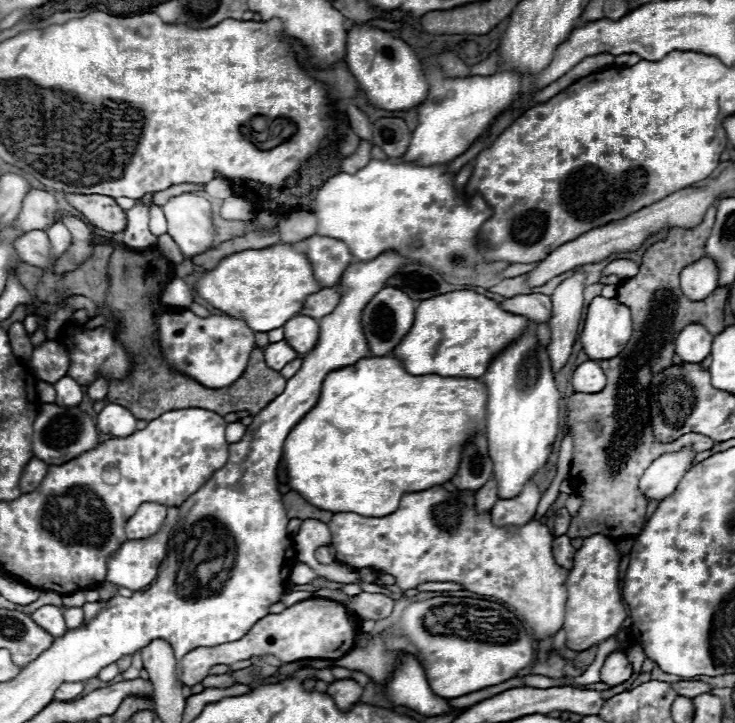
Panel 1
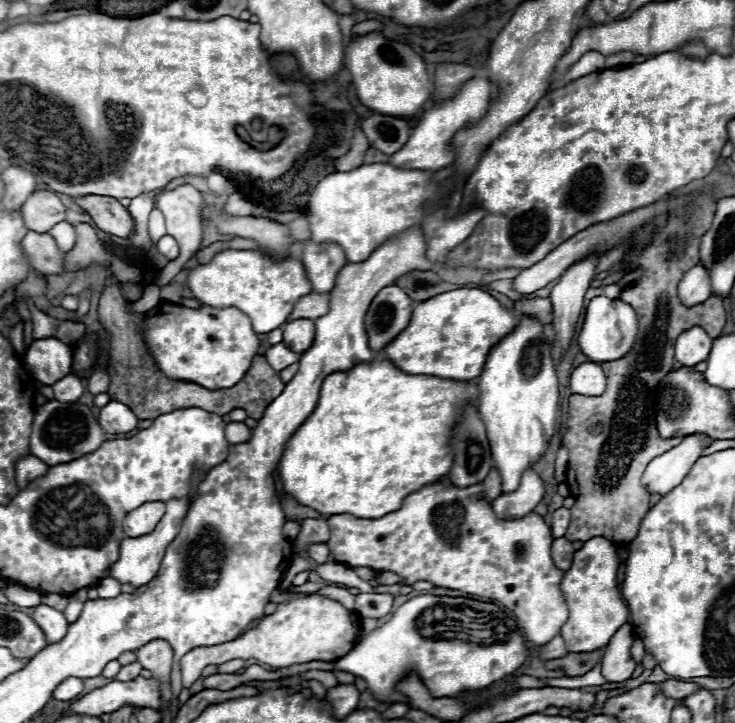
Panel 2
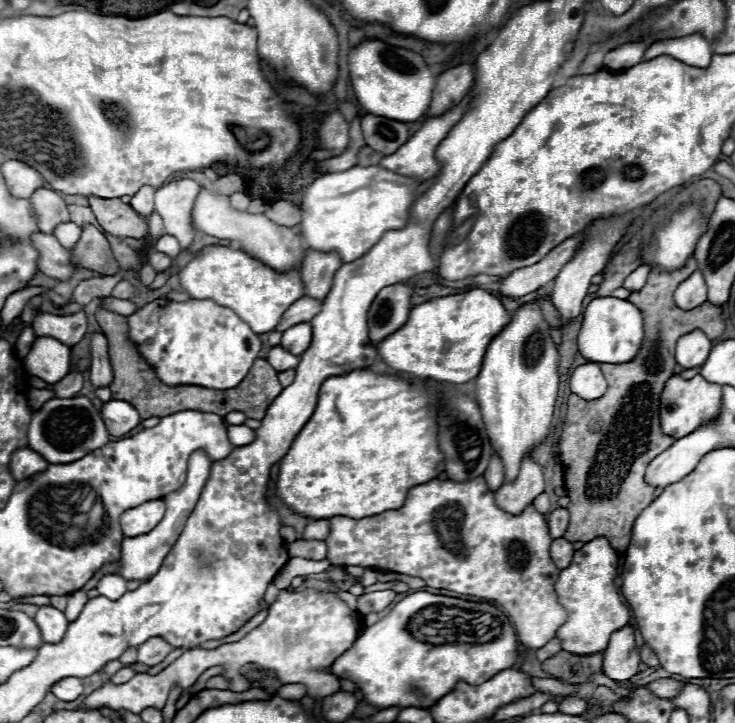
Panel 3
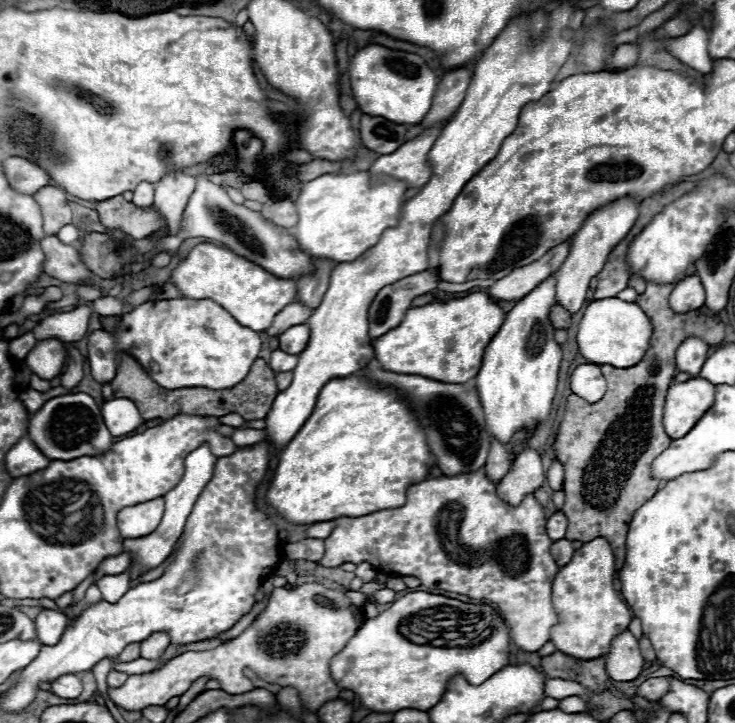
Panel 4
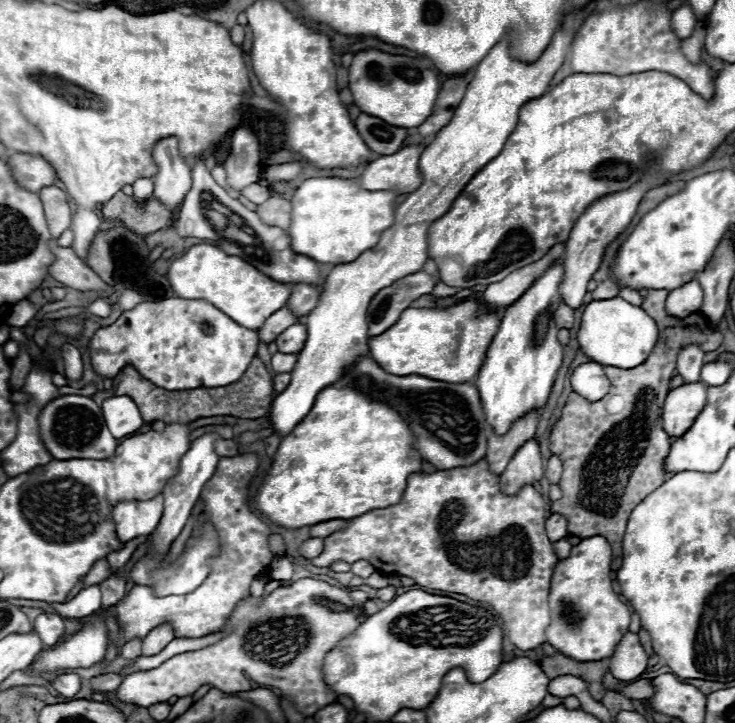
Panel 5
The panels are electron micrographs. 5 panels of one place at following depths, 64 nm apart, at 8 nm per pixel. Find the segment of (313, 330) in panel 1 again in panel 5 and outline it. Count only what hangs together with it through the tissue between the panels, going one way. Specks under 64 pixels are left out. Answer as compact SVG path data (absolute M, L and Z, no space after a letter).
M294 324L276 338L278 350L284 354L298 354L304 348L304 342L306 342L306 326L304 324Z

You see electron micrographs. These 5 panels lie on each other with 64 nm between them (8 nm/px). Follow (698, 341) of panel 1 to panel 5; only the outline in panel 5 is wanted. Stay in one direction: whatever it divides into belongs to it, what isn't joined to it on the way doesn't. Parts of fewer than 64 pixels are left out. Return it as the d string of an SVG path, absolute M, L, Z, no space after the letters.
M688 344L678 352L678 374L684 378L686 384L700 380L700 370L704 366L702 362L704 350L698 344Z

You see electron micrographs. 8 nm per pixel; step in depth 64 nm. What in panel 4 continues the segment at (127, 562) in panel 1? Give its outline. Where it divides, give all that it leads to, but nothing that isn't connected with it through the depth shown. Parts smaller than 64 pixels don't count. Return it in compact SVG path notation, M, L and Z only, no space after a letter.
M202 444L200 448L196 448L194 452L190 452L186 456L186 472L184 472L184 478L180 480L178 486L174 486L170 492L166 492L166 512L164 512L164 518L160 522L160 526L150 532L148 536L140 536L140 538L126 538L124 540L124 550L130 554L130 578L138 578L150 570L154 570L156 566L160 566L174 550L182 530L184 530L184 524L192 512L192 506L194 502L198 500L202 488L210 482L210 476L212 476L212 468L216 464L216 456L210 452L208 444Z

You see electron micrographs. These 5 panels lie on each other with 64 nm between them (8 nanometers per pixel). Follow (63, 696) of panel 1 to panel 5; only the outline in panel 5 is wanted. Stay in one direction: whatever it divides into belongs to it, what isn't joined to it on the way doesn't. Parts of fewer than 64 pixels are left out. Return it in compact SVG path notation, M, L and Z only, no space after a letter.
M60 674L54 678L52 686L58 690L60 696L74 698L80 692L80 676L78 674Z

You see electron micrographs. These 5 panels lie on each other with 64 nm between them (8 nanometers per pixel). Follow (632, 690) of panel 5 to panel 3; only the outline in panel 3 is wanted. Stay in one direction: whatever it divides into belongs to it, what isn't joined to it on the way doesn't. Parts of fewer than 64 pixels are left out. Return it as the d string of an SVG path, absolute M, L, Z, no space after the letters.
M660 678L660 680L654 680L648 684L648 688L656 694L656 696L662 696L662 698L674 698L682 692L684 684L678 682L678 680L672 680L672 678Z

